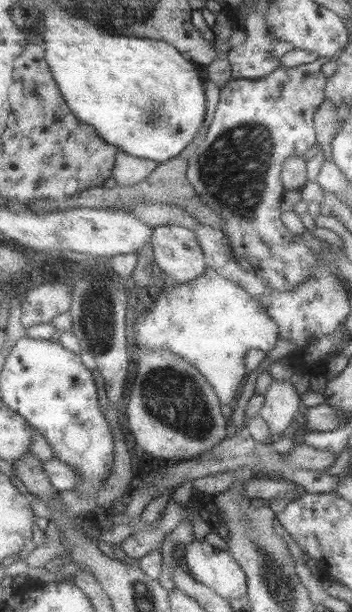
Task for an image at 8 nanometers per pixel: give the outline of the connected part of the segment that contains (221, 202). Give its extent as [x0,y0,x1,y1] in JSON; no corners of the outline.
[188,57,334,293]

